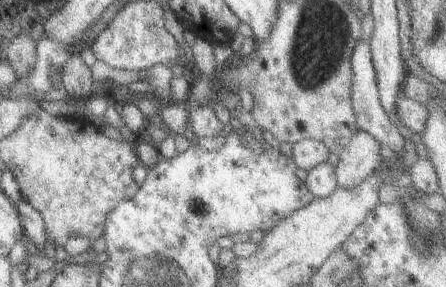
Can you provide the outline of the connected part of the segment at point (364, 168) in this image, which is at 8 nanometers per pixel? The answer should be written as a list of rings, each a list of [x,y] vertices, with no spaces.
[[[359,130],[351,141],[343,148],[343,152],[338,155],[339,162],[334,168],[336,182],[339,187],[351,189],[358,186],[365,178],[369,177],[381,164],[380,145],[371,137],[371,134]]]

